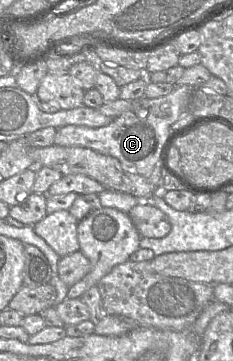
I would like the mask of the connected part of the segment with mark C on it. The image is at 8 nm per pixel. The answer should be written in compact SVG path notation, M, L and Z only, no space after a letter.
M188 85L175 86L166 96L154 99L141 98L133 103L133 110L122 113L103 127L90 128L78 125L60 127L55 136L55 145L89 148L116 158L127 171L147 178L154 168L161 164L171 126L187 111L193 90Z

